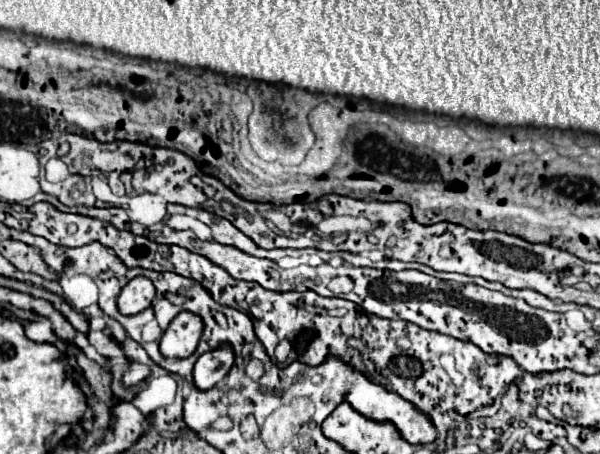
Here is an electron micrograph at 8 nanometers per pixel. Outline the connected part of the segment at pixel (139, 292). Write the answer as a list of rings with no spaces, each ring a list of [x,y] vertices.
[[[132,278],[120,292],[118,296],[118,310],[124,316],[132,316],[132,314],[140,314],[142,310],[146,310],[152,300],[154,300],[154,286],[148,278]]]

